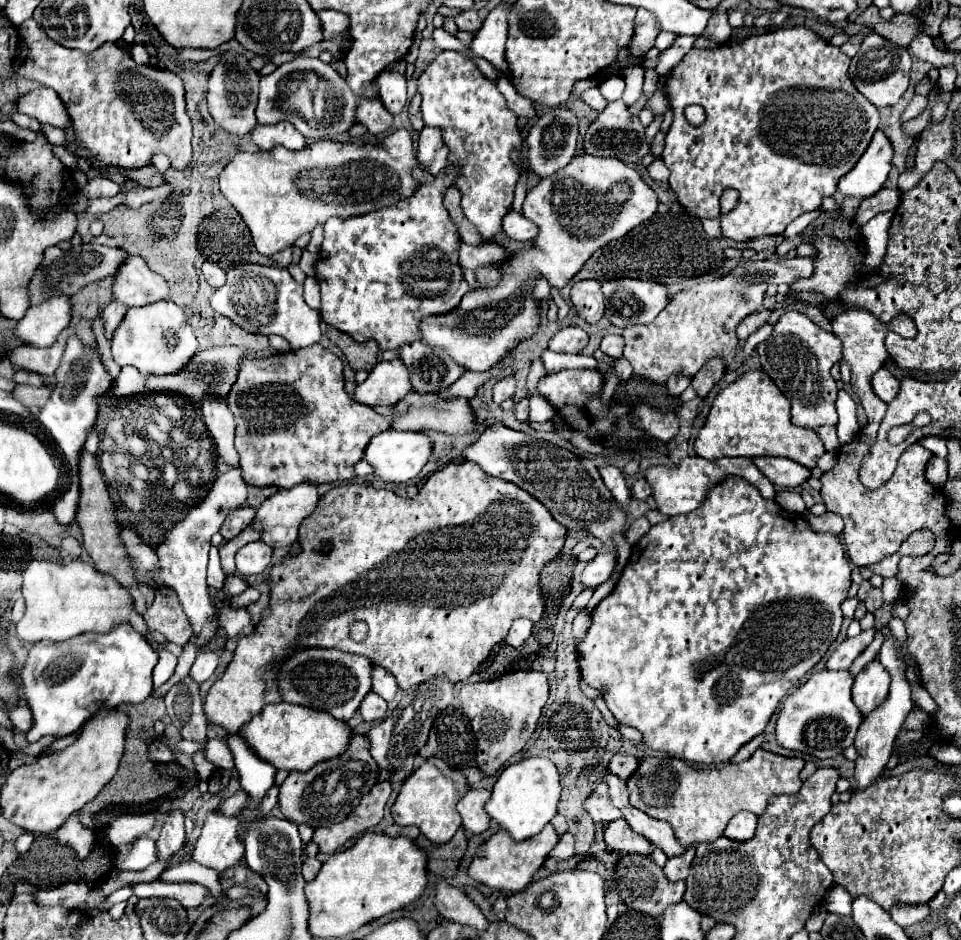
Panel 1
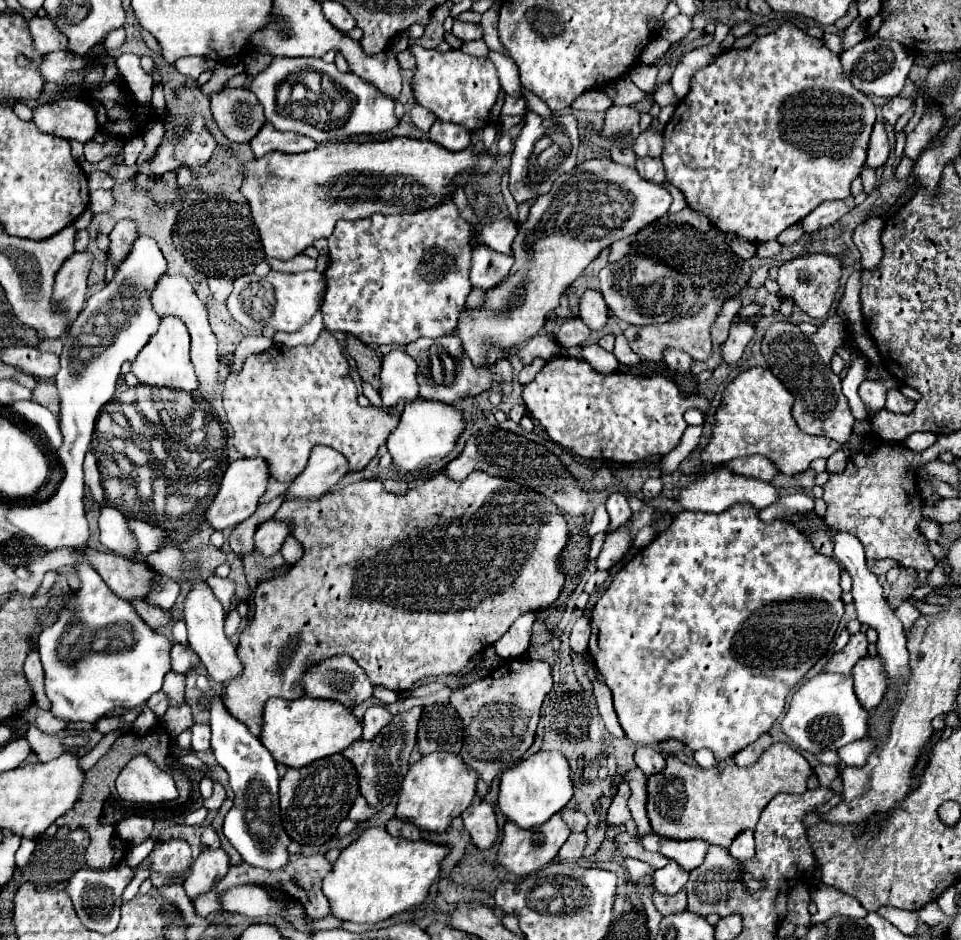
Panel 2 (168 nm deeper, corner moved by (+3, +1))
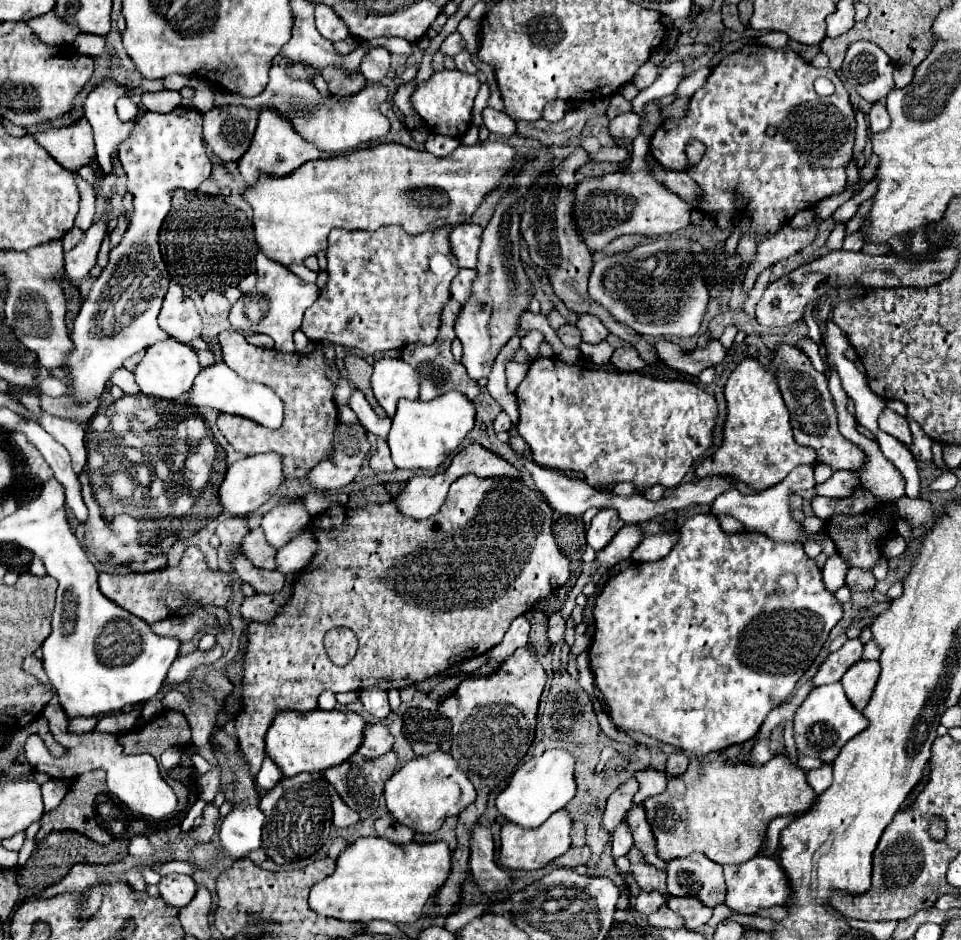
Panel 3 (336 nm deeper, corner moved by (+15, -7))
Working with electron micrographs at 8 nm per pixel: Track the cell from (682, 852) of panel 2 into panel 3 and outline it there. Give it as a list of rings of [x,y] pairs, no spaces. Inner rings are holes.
[[[689,854],[685,858],[669,860],[669,894],[671,896],[695,896],[701,904],[715,908],[725,900],[723,866],[709,860],[705,854]]]

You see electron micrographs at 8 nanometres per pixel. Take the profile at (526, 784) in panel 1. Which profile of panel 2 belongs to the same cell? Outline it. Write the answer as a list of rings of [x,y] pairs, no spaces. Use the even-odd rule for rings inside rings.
[[[537,752],[503,772],[499,784],[499,810],[519,828],[529,830],[541,826],[553,814],[565,808],[571,796],[573,796],[573,786],[565,756],[561,752]]]

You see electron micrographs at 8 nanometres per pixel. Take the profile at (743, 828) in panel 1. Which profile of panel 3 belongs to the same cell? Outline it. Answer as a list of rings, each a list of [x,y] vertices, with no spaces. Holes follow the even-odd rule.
[[[755,856],[745,864],[739,866],[725,866],[725,882],[727,882],[727,898],[725,904],[739,914],[757,914],[761,908],[771,906],[783,906],[789,902],[789,882],[783,874],[783,868],[777,864],[777,860],[769,856]]]

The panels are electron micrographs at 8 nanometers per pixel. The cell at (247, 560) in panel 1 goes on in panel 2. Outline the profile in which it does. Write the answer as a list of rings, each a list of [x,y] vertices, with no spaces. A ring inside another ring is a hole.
[[[267,520],[265,524],[261,524],[255,532],[255,544],[253,544],[253,552],[261,554],[261,556],[273,556],[279,552],[285,536],[289,536],[289,528],[287,524],[281,524],[281,522],[273,522],[273,520]]]

